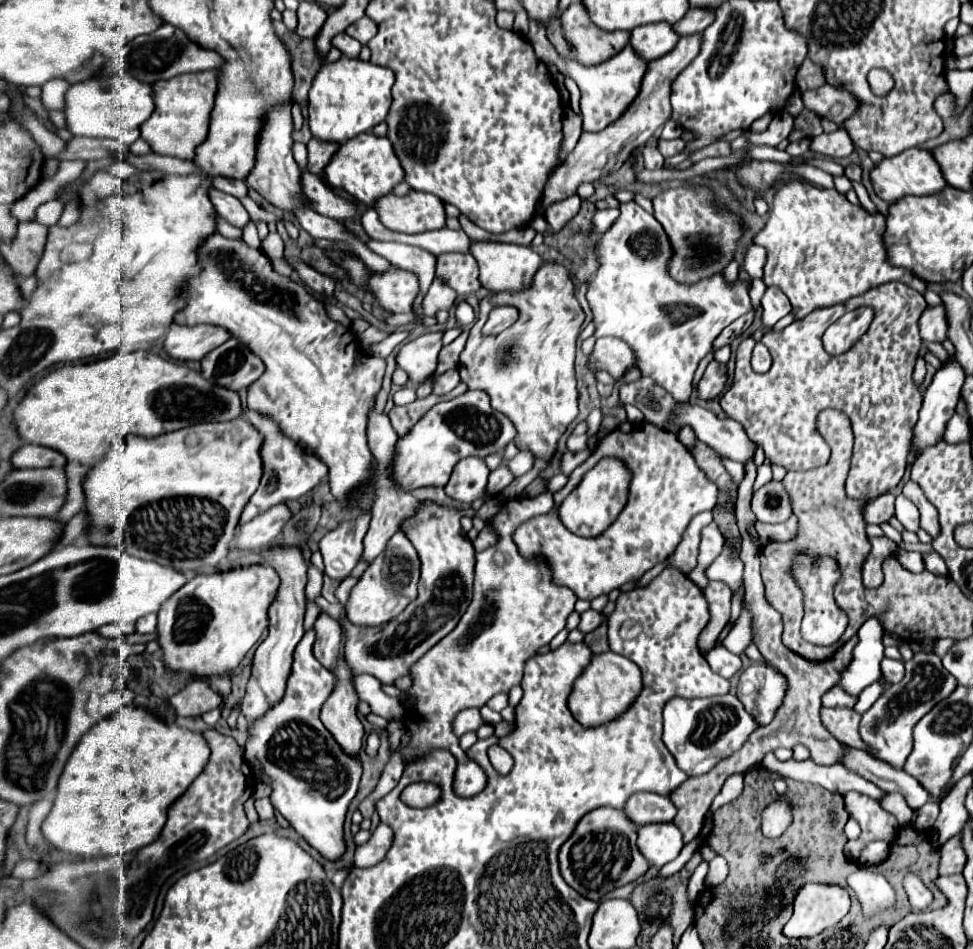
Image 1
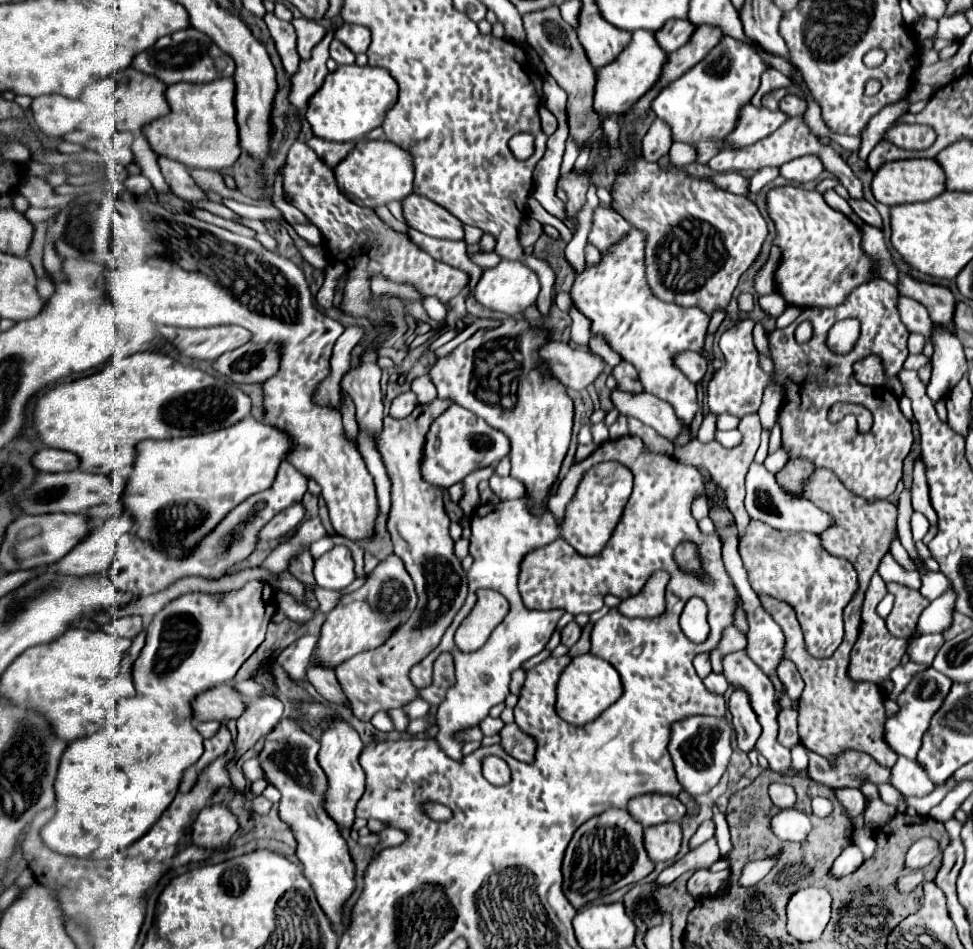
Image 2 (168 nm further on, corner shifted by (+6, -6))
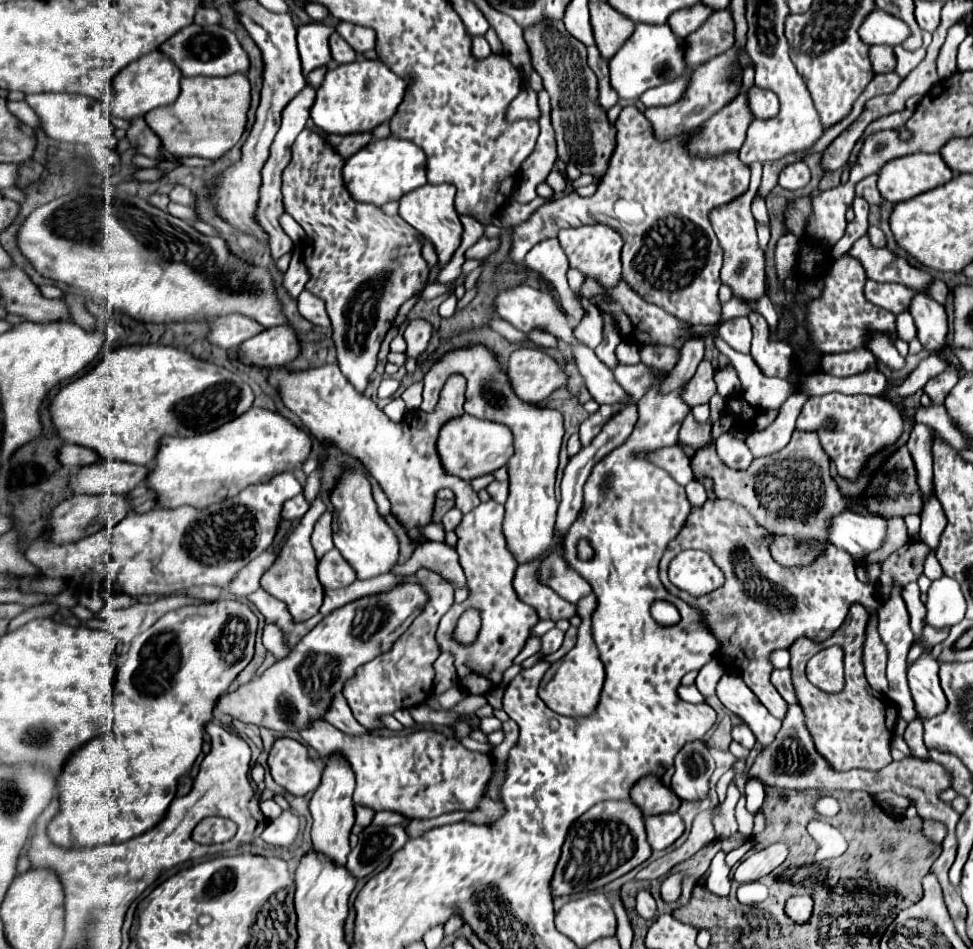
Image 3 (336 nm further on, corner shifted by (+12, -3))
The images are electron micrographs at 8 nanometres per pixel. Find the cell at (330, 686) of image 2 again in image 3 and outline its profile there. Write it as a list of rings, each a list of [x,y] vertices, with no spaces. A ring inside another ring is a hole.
[[[336,695],[330,703],[330,711],[326,711],[324,719],[330,719],[330,723],[334,727],[338,727],[340,731],[344,733],[350,733],[350,735],[362,735],[366,733],[366,727],[362,727],[354,717],[352,717],[352,711],[350,707],[346,705],[346,699],[344,695]]]

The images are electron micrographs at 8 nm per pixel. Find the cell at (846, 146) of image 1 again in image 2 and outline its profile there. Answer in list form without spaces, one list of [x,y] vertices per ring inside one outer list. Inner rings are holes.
[[[804,156],[804,158],[796,158],[788,164],[784,164],[780,168],[780,176],[786,178],[788,182],[798,182],[798,184],[806,184],[812,182],[814,178],[818,178],[822,174],[822,166],[818,162],[816,156]]]

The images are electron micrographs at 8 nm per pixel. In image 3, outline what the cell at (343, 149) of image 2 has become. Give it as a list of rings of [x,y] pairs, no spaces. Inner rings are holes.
[[[324,135],[326,143],[344,159],[360,151],[366,143],[372,141],[372,135]]]

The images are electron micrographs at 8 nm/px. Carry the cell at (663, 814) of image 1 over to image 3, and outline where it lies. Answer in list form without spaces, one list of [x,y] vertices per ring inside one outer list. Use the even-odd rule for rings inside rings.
[[[642,777],[630,791],[630,799],[640,807],[644,817],[674,813],[680,807],[678,795],[672,789],[664,787],[658,777]]]

